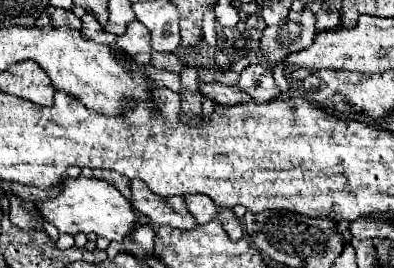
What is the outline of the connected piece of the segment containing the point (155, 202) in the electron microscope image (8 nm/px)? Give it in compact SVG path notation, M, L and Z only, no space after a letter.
M132 179L130 183L132 189L132 203L134 209L140 211L142 215L150 217L156 225L170 225L176 229L194 229L194 217L188 213L184 197L172 197L172 199L162 199L154 195L142 179Z

